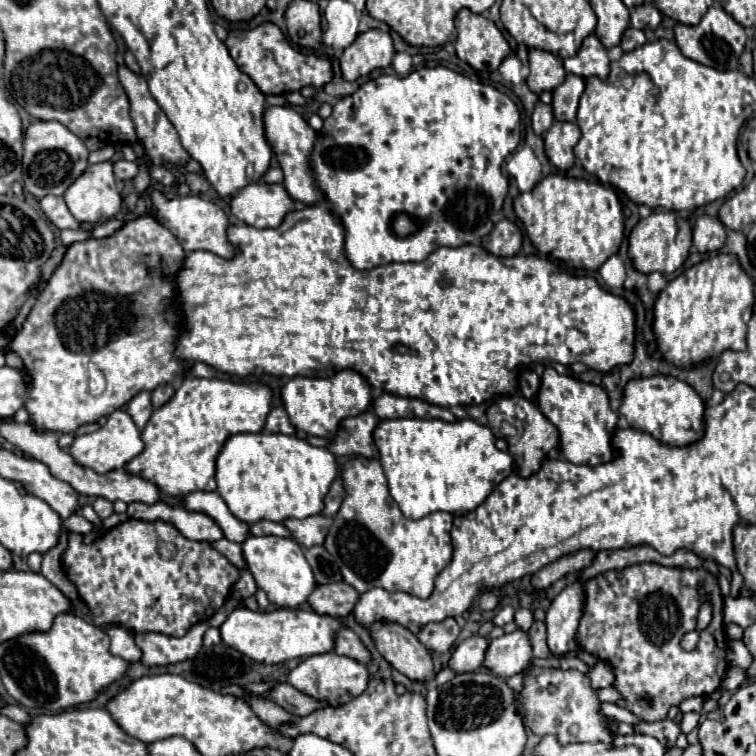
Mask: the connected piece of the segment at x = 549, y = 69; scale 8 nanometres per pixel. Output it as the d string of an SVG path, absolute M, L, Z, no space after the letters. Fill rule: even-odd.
M535 48L529 50L529 70L531 74L527 76L527 84L537 94L557 88L567 76L561 58Z

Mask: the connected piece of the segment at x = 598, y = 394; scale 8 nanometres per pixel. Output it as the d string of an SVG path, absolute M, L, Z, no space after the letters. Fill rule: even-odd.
M551 366L545 368L537 396L539 410L551 420L561 434L561 454L573 464L599 466L619 456L613 444L613 434L619 428L619 416L611 410L609 398L601 386L557 374Z

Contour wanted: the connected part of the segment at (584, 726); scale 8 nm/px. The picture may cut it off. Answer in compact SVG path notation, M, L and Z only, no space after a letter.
M529 666L523 676L521 690L521 712L525 726L537 734L557 736L559 744L573 742L605 742L613 740L617 734L613 728L613 718L601 712L601 700L597 690L591 686L587 674L579 670L557 670L557 668L537 668Z

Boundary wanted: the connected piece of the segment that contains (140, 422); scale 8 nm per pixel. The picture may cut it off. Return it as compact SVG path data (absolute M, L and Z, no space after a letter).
M139 392L139 394L127 404L127 414L133 418L133 422L137 424L137 428L143 430L145 424L149 422L149 416L153 414L151 394L149 394L149 392Z

